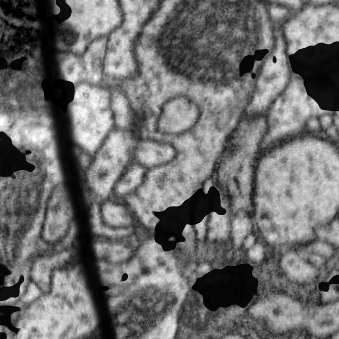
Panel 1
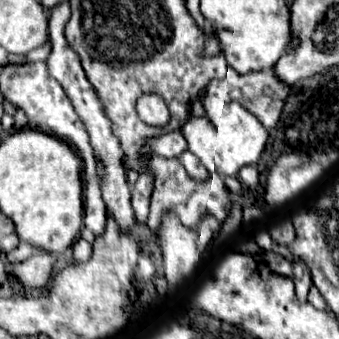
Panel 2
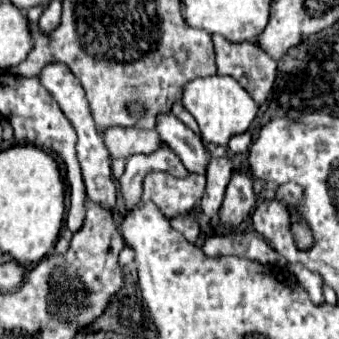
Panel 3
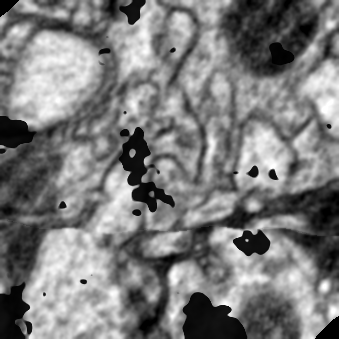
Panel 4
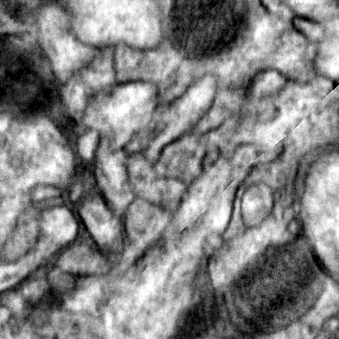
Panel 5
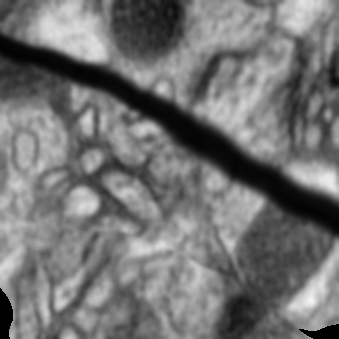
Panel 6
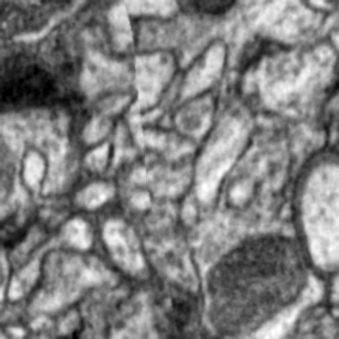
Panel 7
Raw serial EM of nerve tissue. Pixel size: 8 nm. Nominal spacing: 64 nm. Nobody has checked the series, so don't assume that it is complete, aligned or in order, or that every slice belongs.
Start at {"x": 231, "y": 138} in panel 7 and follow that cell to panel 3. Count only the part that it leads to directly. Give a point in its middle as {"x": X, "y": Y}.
{"x": 232, "y": 323}

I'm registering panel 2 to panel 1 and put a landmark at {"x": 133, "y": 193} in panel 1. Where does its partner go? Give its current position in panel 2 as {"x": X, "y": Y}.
{"x": 200, "y": 186}

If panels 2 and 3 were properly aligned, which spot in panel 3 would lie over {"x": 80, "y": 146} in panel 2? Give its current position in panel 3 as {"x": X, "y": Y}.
{"x": 67, "y": 150}

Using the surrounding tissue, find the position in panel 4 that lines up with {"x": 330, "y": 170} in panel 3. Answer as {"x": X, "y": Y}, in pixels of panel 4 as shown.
{"x": 260, "y": 291}

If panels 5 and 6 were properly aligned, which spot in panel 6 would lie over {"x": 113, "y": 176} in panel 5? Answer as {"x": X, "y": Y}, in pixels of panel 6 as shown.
{"x": 121, "y": 145}

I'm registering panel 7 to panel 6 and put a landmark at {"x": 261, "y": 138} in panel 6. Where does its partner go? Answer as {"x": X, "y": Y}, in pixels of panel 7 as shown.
{"x": 300, "y": 122}

